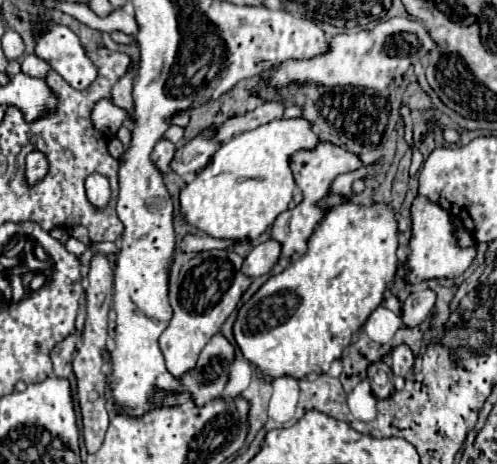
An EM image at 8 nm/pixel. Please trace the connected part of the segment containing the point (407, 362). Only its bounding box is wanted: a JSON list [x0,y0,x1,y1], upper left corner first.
[391,344,415,378]

